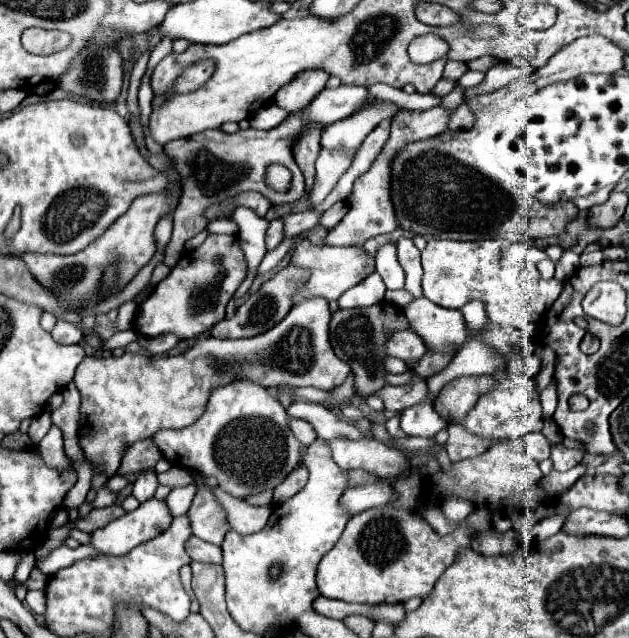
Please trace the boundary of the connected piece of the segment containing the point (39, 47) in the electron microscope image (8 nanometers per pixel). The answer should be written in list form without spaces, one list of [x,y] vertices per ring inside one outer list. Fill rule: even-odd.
[[[29,28],[23,32],[23,46],[31,54],[53,54],[63,50],[69,42],[71,42],[71,36],[59,30]]]

